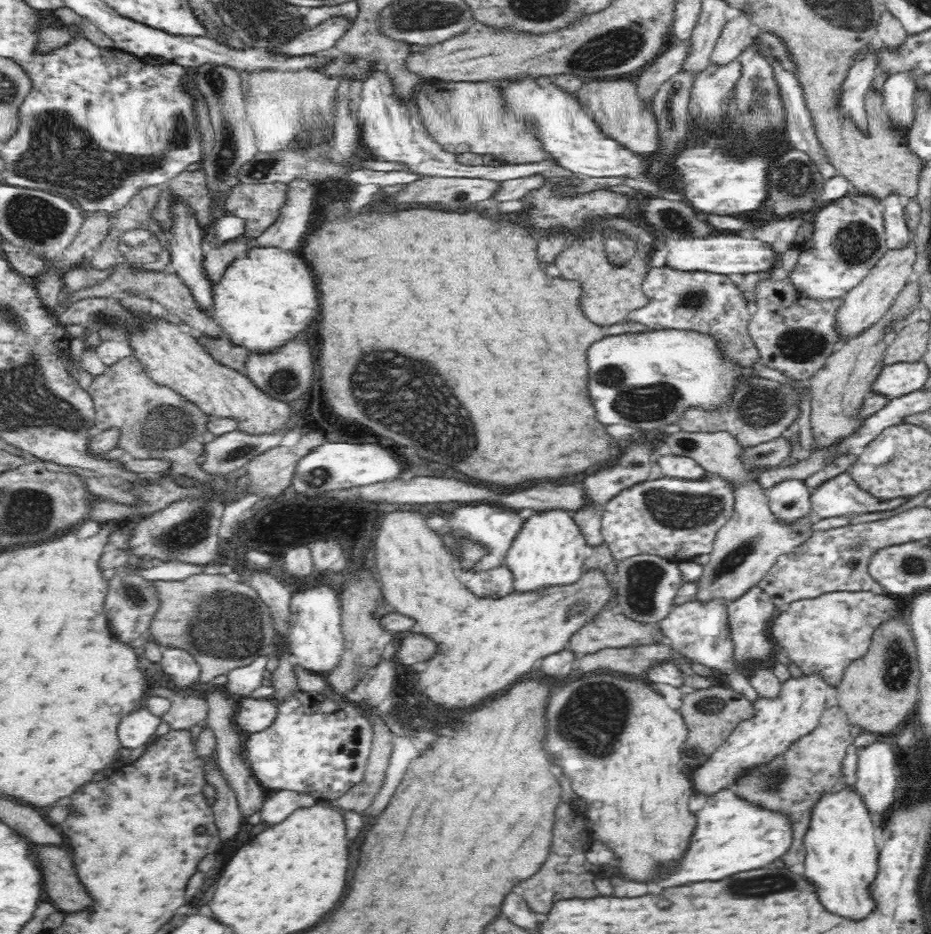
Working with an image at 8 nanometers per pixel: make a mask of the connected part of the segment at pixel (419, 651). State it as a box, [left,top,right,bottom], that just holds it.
[392,633,436,666]

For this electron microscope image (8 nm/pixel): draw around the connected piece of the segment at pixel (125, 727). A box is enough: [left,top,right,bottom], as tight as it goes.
[118,708,161,748]

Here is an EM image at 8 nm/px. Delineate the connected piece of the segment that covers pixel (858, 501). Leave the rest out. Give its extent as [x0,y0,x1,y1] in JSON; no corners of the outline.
[810,472,906,519]

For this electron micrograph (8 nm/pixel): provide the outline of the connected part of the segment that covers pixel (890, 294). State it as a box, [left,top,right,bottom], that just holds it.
[835,240,915,339]

